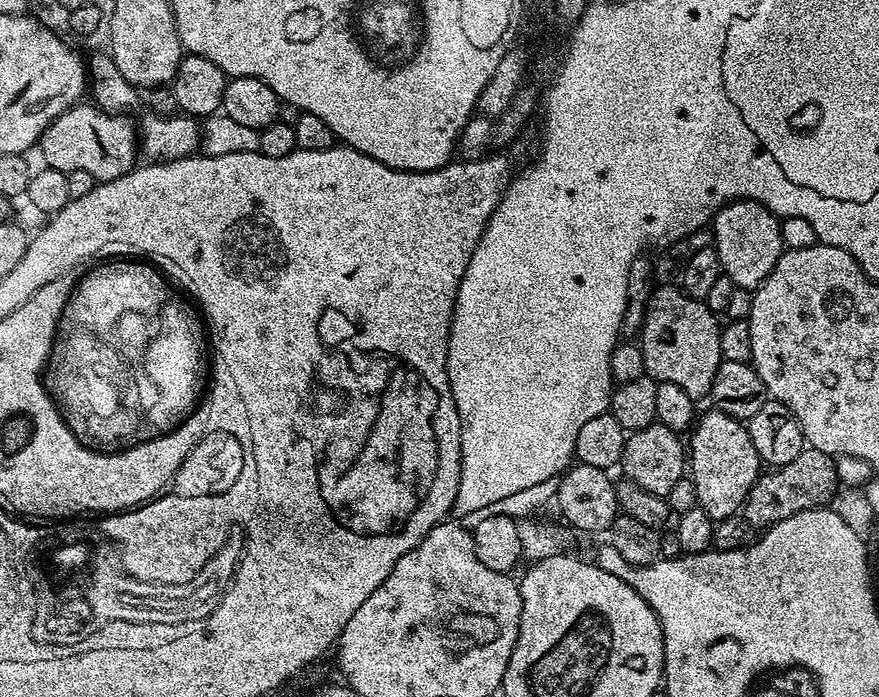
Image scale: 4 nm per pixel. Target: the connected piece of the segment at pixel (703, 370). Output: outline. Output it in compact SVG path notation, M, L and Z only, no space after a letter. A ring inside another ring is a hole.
M664 284L651 289L644 306L644 319L638 329L638 343L640 345L640 359L643 363L645 373L657 382L674 382L674 386L682 386L686 394L694 398L707 397L712 390L714 374L718 370L722 359L720 354L720 329L722 327L717 313L708 309L703 300L696 300L686 295L684 289L679 286Z

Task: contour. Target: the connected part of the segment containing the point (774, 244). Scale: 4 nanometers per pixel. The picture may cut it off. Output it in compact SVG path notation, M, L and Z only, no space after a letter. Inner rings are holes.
M733 200L713 215L710 229L715 236L714 247L720 259L720 270L738 288L755 290L774 270L785 246L780 237L780 220L756 200Z

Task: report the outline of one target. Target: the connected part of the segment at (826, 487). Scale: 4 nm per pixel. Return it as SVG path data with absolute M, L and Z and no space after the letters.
M805 446L794 462L786 462L786 466L781 468L761 471L750 494L744 499L742 515L753 529L763 530L794 514L802 514L802 510L831 505L836 488L835 459L830 454L822 454L822 450Z

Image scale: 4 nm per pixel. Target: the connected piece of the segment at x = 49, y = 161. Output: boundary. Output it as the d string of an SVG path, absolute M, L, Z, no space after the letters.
M92 102L75 104L54 118L54 122L50 122L50 126L40 136L38 153L47 167L69 174L85 172L93 176L96 182L124 176L132 171L138 157L138 128L128 118L118 112L106 112Z

